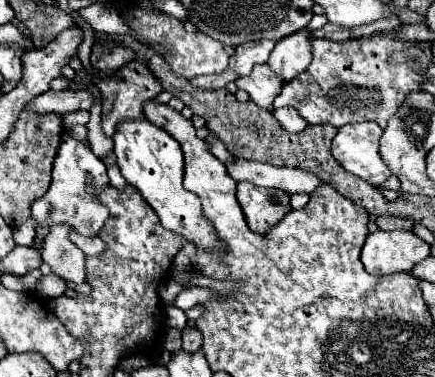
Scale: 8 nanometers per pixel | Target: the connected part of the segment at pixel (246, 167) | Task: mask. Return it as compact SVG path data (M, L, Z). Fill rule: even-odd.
M241 158L227 164L227 170L229 170L229 176L237 182L245 180L245 182L265 186L265 188L279 188L287 194L295 194L295 192L311 194L313 190L321 186L321 180L313 172L293 170L285 166L279 168L279 166L269 166L263 162L241 160Z

